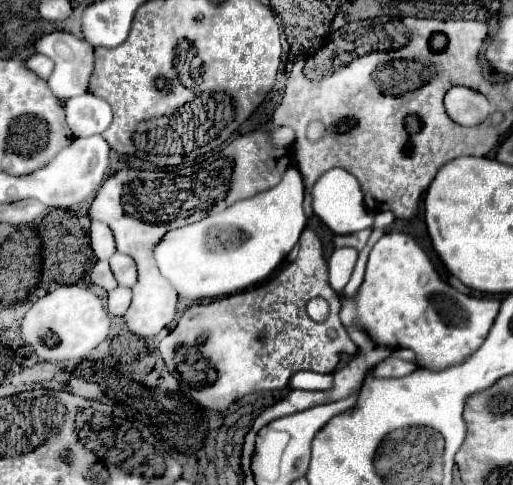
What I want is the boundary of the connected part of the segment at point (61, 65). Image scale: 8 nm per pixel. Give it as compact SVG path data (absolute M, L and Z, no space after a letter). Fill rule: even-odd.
M58 31L58 33L50 33L50 35L44 35L42 39L38 39L36 41L36 51L50 57L56 63L56 69L48 77L48 87L52 89L52 93L60 101L68 101L76 95L88 93L90 77L92 77L92 71L94 71L94 47L88 41L78 39L72 33Z

